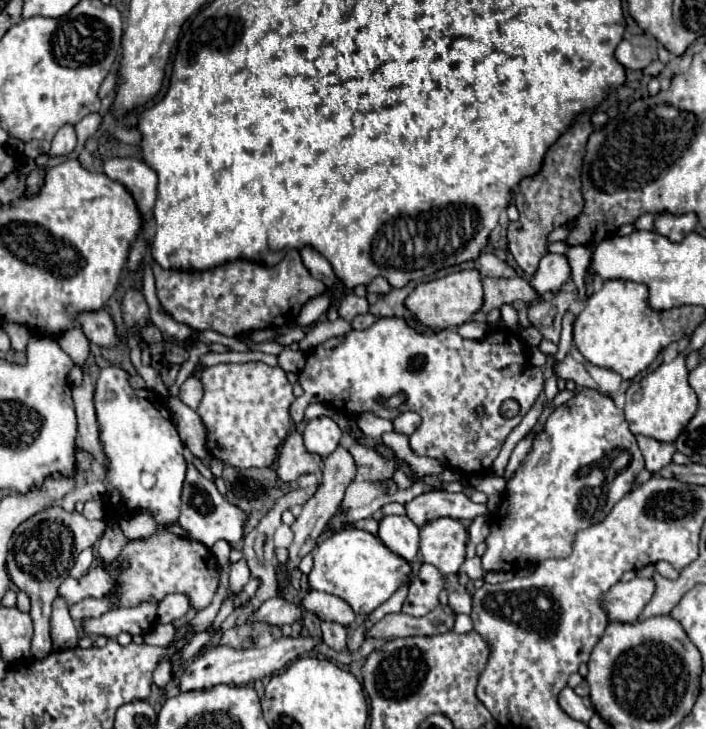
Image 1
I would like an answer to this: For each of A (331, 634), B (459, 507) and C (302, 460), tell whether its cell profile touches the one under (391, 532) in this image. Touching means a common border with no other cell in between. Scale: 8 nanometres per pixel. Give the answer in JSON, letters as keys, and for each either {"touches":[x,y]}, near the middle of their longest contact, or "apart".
{"A":"apart","B":{"touches":[412,520]},"C":"apart"}

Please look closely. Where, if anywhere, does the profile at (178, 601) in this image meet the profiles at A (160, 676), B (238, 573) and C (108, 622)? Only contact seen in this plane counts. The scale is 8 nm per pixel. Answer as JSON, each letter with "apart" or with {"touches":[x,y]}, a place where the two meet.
{"A":"apart","B":"apart","C":{"touches":[155,612]}}

